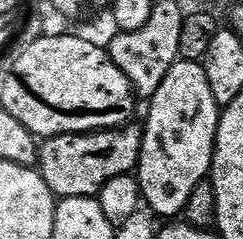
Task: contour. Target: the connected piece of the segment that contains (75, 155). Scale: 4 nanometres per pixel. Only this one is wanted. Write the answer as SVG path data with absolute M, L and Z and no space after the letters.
M133 121L110 131L90 131L78 135L53 135L40 143L38 170L53 195L60 199L99 196L106 181L131 175L139 168L144 128Z

